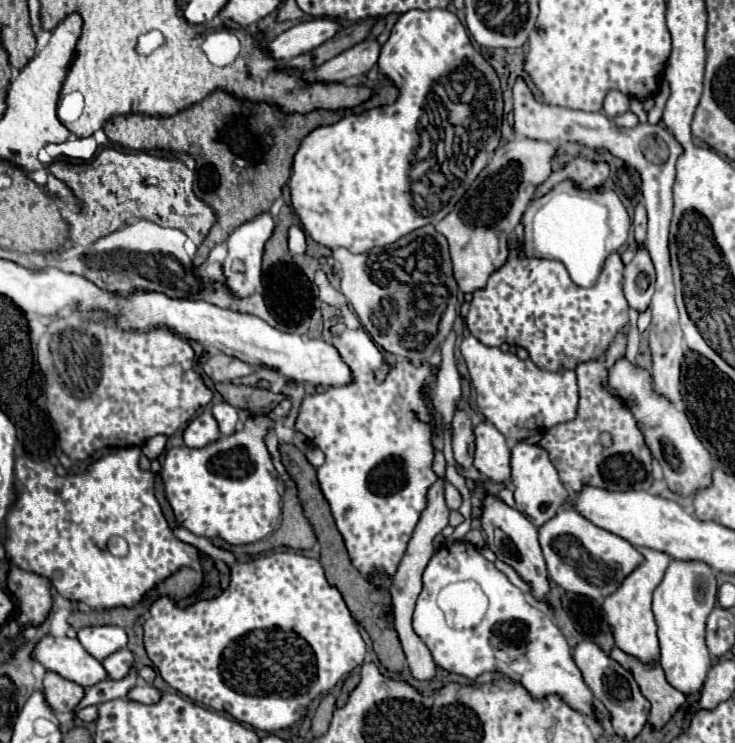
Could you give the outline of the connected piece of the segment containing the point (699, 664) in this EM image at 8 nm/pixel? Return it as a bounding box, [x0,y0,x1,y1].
[654,560,716,694]

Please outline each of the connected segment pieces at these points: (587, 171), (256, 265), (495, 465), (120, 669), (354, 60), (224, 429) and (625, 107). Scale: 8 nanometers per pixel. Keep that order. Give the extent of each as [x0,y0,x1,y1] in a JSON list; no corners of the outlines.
[[536,158,608,196],[224,212,276,298],[474,422,512,484],[102,648,134,680],[304,38,380,82],[212,402,238,438],[604,92,630,118]]

